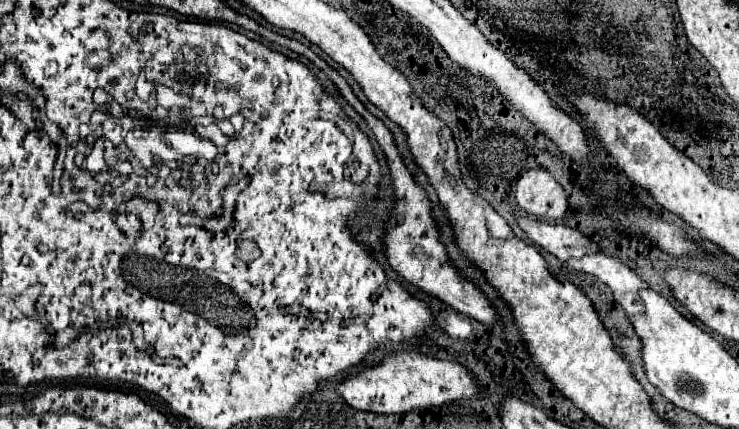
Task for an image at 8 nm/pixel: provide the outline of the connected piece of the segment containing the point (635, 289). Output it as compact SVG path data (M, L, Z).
M591 254L583 256L581 260L571 258L567 260L567 266L571 270L587 272L605 282L613 290L615 300L625 308L629 316L637 316L639 312L643 312L643 300L639 300L639 292L649 286L635 270L625 266L619 258L607 254Z

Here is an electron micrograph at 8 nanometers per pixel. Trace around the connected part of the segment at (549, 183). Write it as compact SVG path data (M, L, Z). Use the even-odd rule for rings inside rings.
M544 168L527 170L516 184L515 195L521 209L543 220L561 220L569 208L563 186Z

